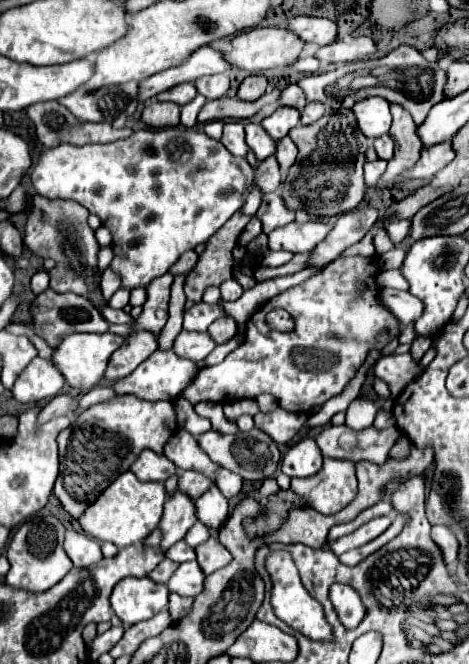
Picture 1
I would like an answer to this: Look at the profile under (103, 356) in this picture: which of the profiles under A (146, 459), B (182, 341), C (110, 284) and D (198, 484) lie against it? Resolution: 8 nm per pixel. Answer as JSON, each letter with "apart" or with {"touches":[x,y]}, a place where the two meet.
{"A":"apart","B":"apart","C":"apart","D":"apart"}

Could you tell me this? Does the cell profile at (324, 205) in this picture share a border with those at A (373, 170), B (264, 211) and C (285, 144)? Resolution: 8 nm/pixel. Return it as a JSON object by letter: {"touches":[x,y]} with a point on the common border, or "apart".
{"A":{"touches":[363,174]},"B":{"touches":[286,205]},"C":{"touches":[296,155]}}

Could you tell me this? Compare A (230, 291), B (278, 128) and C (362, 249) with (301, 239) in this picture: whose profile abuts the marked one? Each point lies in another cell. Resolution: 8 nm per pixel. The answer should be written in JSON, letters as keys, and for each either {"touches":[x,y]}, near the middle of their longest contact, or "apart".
{"A":"apart","B":"apart","C":"apart"}

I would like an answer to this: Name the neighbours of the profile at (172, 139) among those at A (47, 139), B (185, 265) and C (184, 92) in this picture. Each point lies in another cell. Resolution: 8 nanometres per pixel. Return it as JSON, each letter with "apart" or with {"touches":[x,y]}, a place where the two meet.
{"A":{"touches":[87,143]},"B":{"touches":[181,255]},"C":"apart"}

